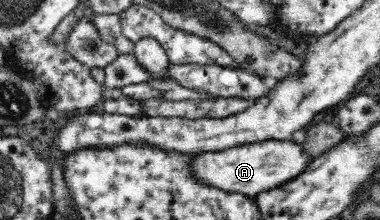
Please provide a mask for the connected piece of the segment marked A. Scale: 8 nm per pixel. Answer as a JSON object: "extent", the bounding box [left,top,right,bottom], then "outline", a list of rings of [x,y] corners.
{"extent":[191,140,314,198],"outline":[[[265,140],[244,143],[223,151],[197,153],[191,162],[195,178],[202,183],[224,190],[255,198],[262,192],[282,188],[305,172],[314,160],[302,144],[290,140]]]}

